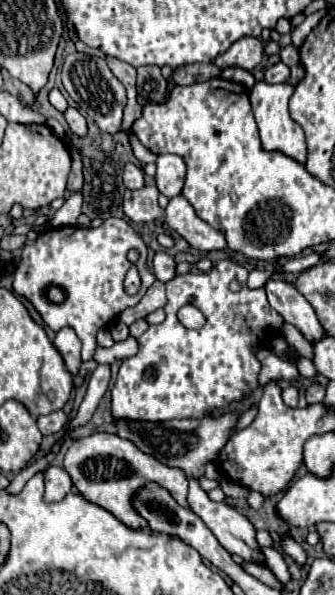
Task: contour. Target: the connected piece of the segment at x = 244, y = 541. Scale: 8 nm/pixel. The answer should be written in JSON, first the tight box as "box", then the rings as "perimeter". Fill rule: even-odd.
{"box":[187,479,265,565],"perimeter":[[[191,479],[189,481],[189,495],[187,495],[187,501],[189,501],[189,507],[195,515],[199,515],[203,519],[203,523],[213,531],[213,535],[219,539],[219,543],[233,555],[239,555],[243,557],[245,561],[253,561],[257,565],[265,565],[265,555],[255,539],[255,527],[251,525],[251,521],[239,513],[237,509],[225,505],[225,503],[215,503],[207,497],[207,493],[201,489],[199,485],[199,479]]]}

